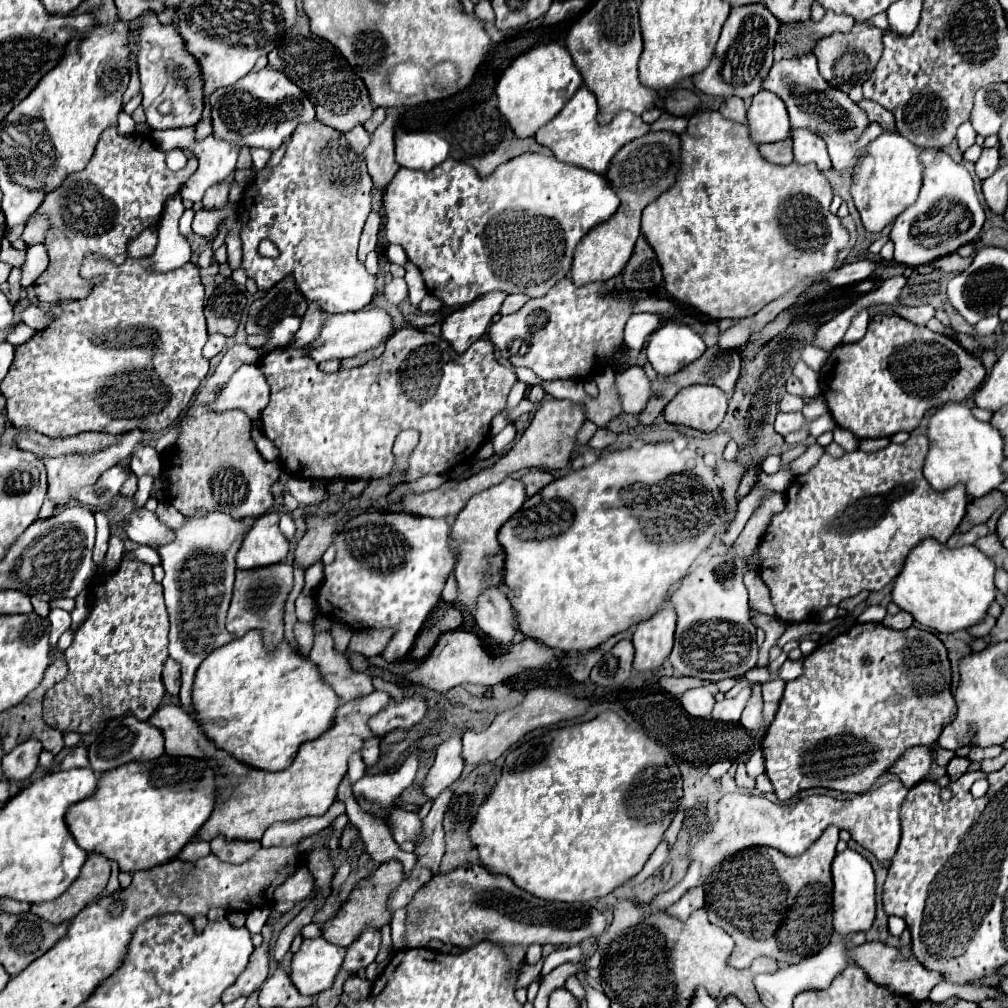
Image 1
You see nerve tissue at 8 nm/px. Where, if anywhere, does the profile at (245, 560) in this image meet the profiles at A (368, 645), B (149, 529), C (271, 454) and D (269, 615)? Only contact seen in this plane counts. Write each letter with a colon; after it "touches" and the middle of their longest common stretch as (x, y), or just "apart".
A: apart
B: apart
C: apart
D: touches (259, 566)

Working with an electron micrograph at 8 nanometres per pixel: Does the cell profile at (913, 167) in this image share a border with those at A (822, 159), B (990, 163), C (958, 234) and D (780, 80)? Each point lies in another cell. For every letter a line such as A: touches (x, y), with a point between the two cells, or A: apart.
A: apart
B: apart
C: touches (920, 187)
D: touches (858, 161)

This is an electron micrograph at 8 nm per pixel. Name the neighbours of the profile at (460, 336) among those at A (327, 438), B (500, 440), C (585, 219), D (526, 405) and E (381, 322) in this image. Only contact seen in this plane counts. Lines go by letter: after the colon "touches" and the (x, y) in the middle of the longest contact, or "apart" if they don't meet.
A: touches (454, 348)
B: apart
C: touches (478, 296)
D: apart
E: apart

